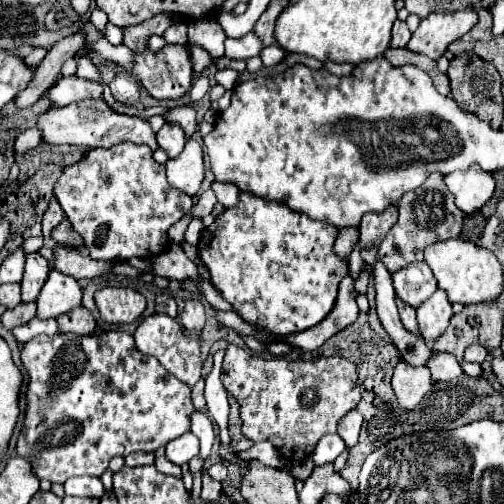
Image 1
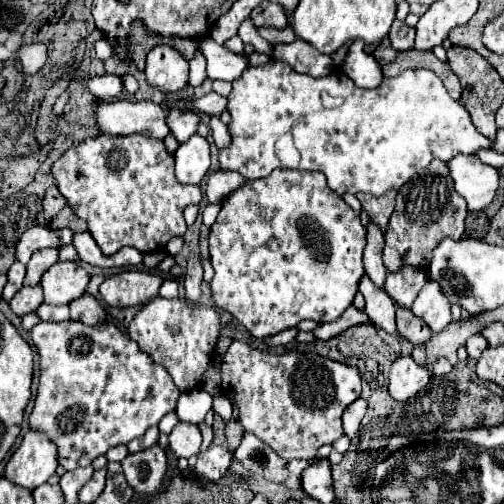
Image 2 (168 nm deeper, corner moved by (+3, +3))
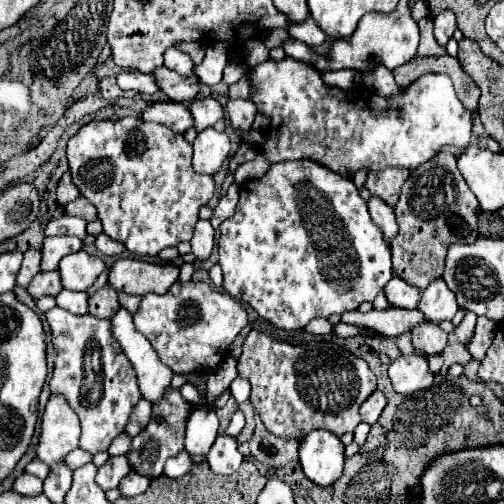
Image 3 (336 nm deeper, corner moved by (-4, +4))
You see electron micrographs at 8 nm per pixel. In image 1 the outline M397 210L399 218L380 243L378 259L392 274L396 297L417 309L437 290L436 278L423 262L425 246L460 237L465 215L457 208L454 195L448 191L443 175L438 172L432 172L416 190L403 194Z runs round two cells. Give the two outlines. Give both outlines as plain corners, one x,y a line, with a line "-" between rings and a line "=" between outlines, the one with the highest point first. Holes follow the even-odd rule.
432,172
416,190
403,194
398,201
397,210
399,218
389,230
388,236
380,243
378,250
378,259
390,274
423,261
426,245
460,237
464,212
457,208
454,195
448,191
443,175
438,172
=
420,261
392,273
396,297
417,309
437,290
432,271

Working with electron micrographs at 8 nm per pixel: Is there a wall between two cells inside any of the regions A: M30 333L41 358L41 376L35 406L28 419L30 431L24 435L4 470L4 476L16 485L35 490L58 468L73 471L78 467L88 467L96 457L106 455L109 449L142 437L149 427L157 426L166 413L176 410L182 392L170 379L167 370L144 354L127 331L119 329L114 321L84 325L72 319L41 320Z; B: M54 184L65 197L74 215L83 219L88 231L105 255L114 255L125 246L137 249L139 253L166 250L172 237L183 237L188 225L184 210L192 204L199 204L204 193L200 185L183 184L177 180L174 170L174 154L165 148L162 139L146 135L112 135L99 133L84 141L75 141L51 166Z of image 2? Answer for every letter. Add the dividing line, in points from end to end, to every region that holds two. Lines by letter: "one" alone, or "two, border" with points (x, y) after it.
A: two, border (30, 429), (33, 428), (44, 432), (54, 442), (57, 449), (58, 467)
B: one

